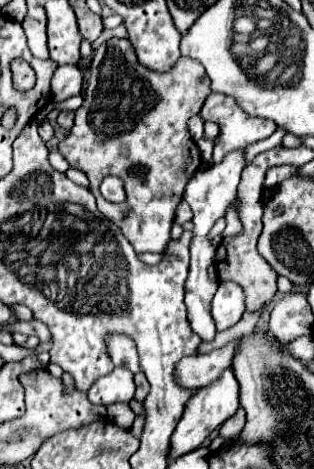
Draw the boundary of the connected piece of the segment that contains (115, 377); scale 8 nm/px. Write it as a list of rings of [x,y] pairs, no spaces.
[[[115,367],[111,373],[99,377],[87,391],[89,401],[95,405],[129,403],[135,393],[133,373],[127,367]]]

